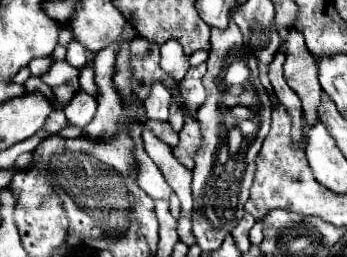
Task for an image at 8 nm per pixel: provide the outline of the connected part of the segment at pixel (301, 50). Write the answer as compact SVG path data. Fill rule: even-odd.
M290 30L290 38L282 42L286 62L284 62L284 78L288 86L298 94L302 100L302 112L310 126L318 122L318 104L322 100L320 82L316 78L316 58L304 44L304 38L298 30Z

